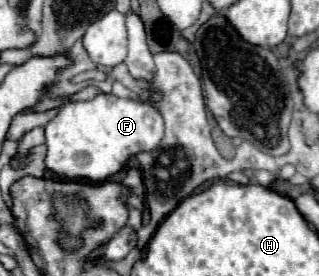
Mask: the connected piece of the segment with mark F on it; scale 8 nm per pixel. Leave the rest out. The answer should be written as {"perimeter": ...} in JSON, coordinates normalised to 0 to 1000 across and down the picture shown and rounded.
{"perimeter":[[[313,341],[270,370],[207,377],[144,457],[144,609],[194,652],[332,659],[439,551],[483,543],[514,493],[514,435],[476,384],[439,362],[389,362]]]}

